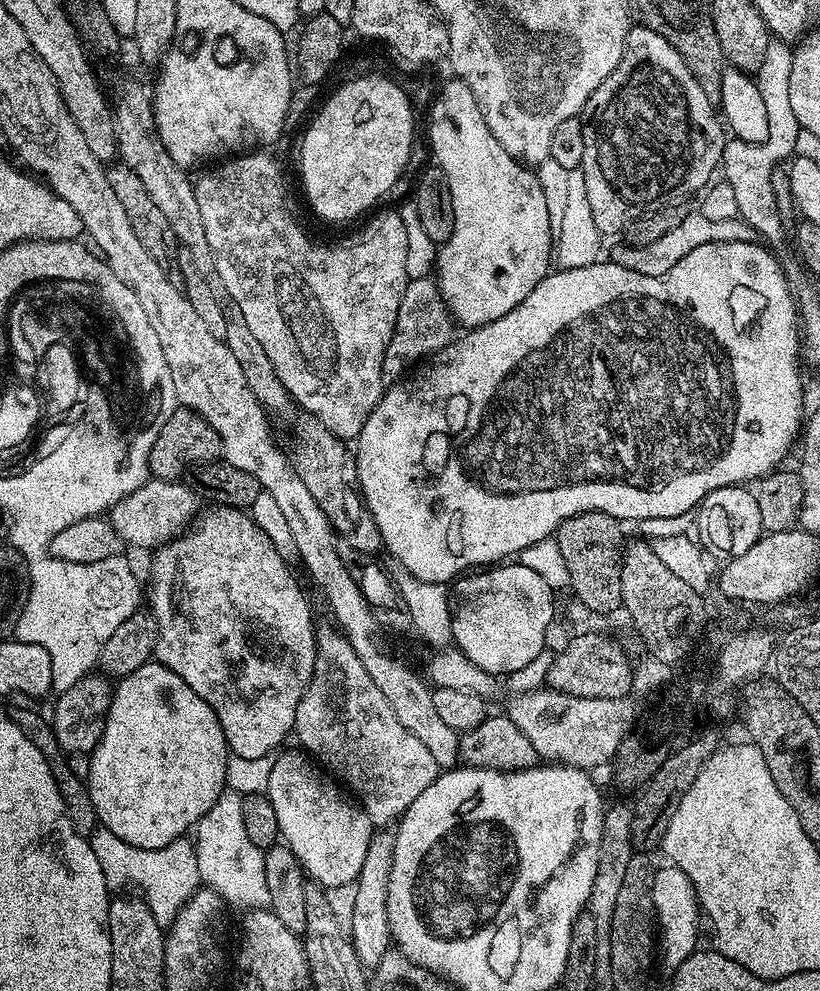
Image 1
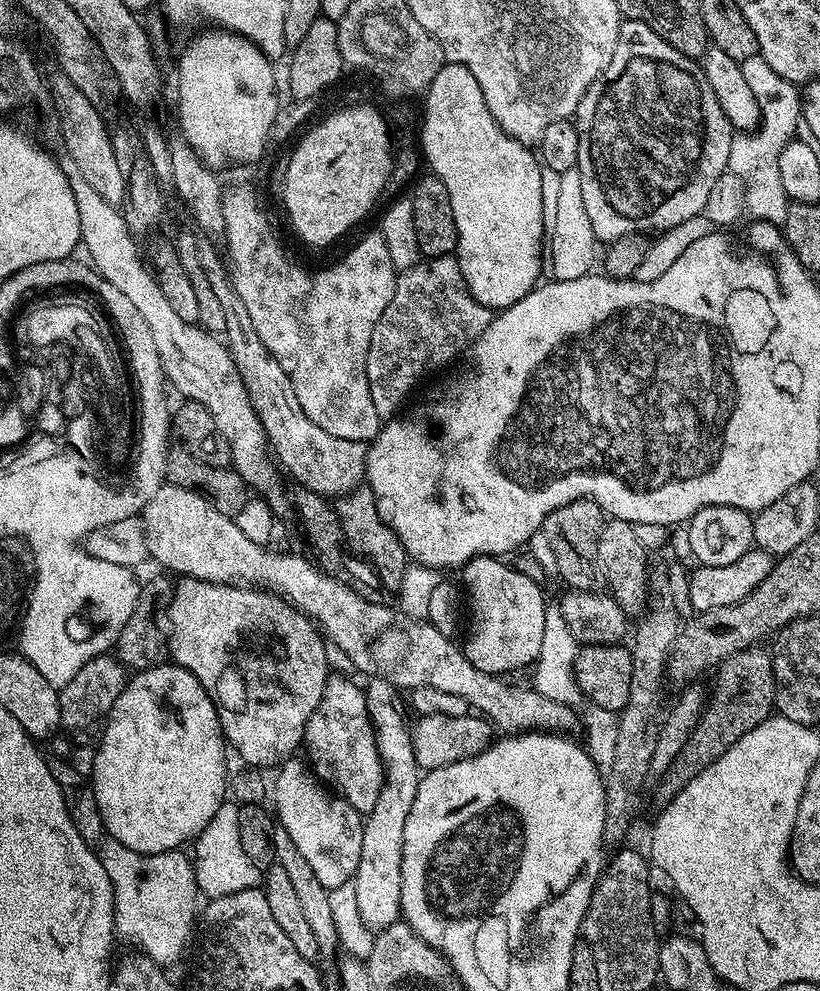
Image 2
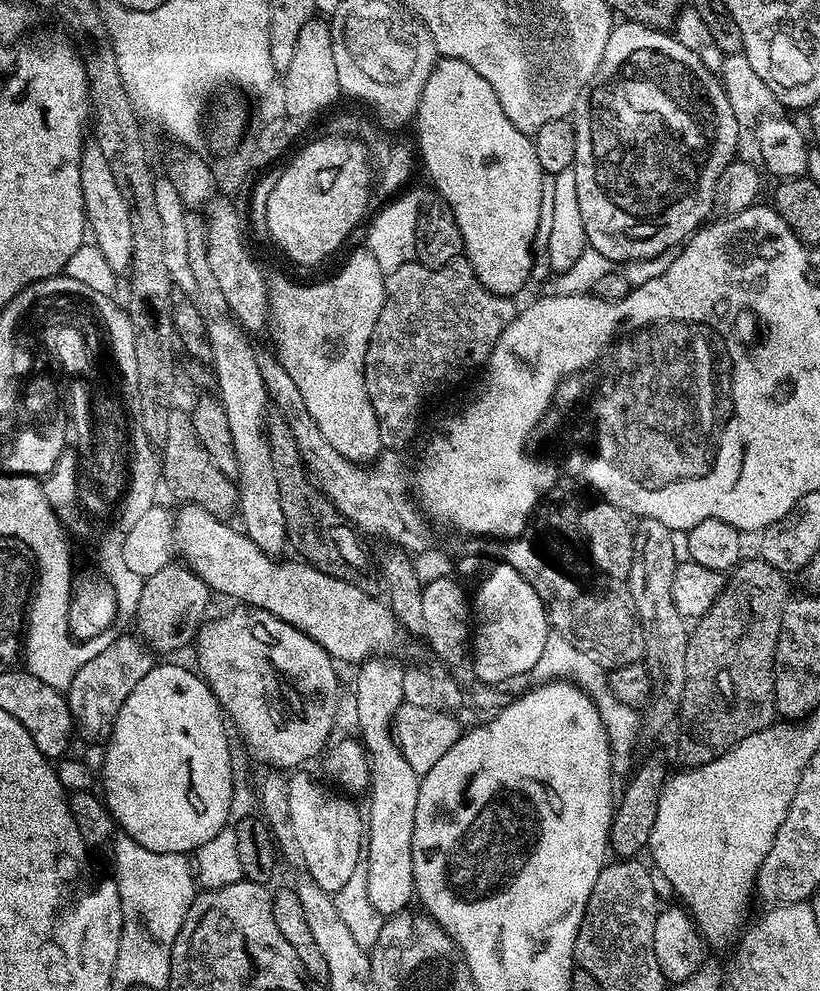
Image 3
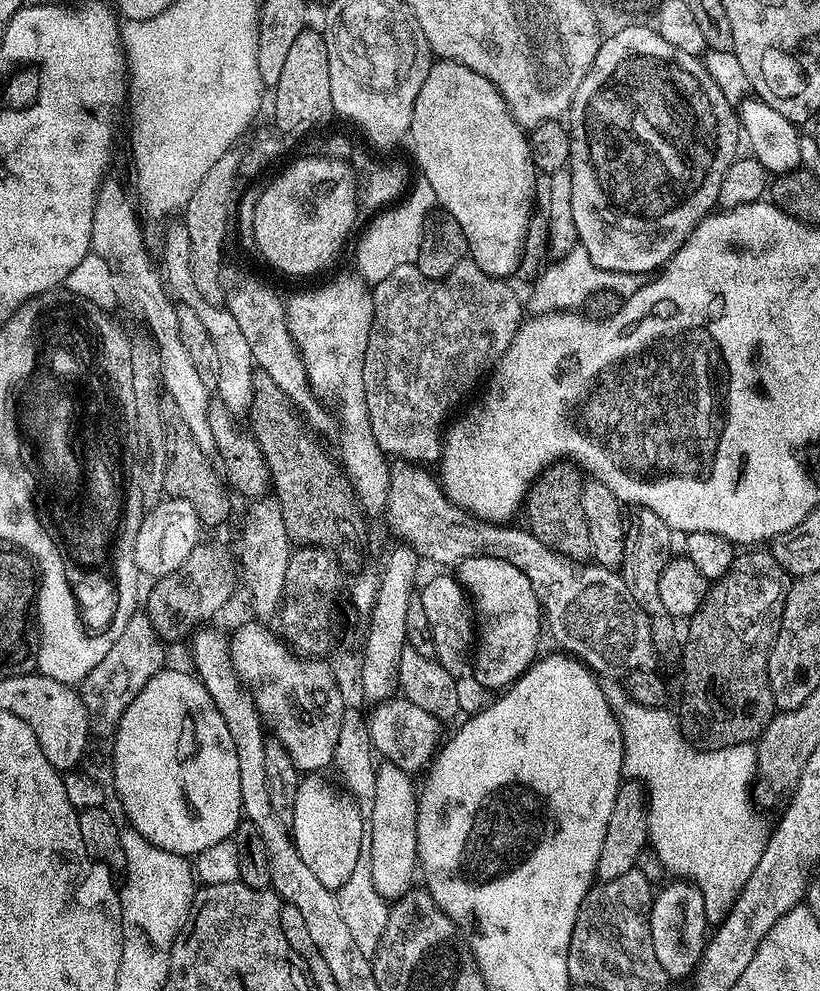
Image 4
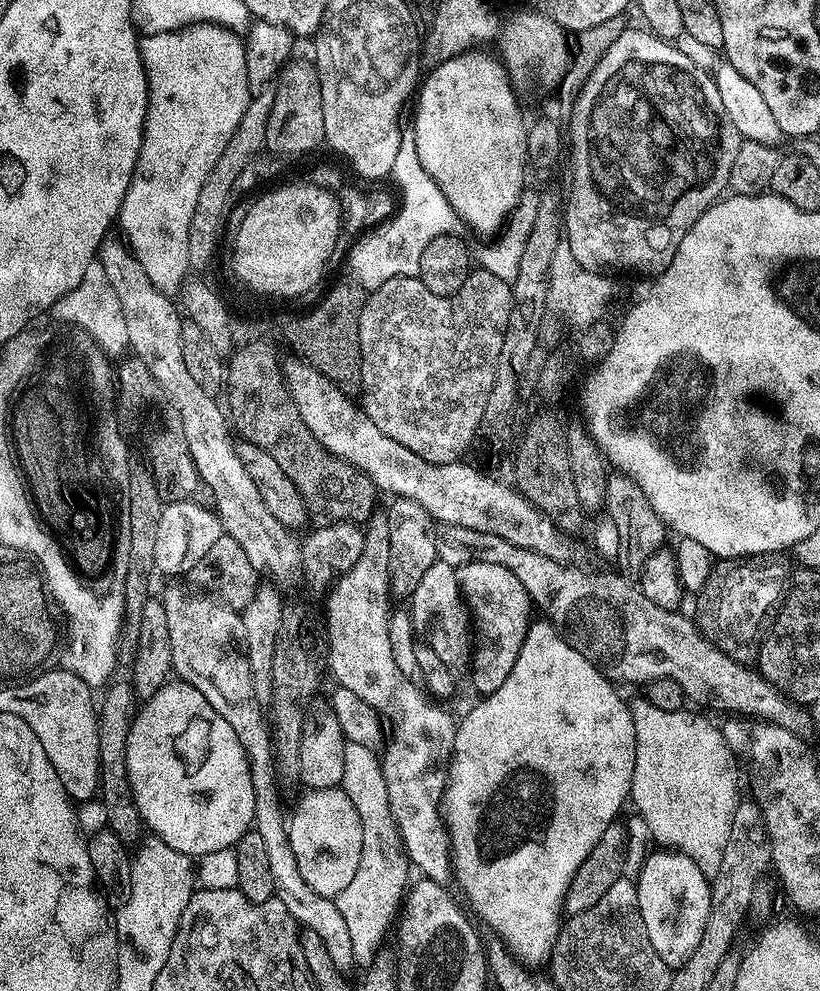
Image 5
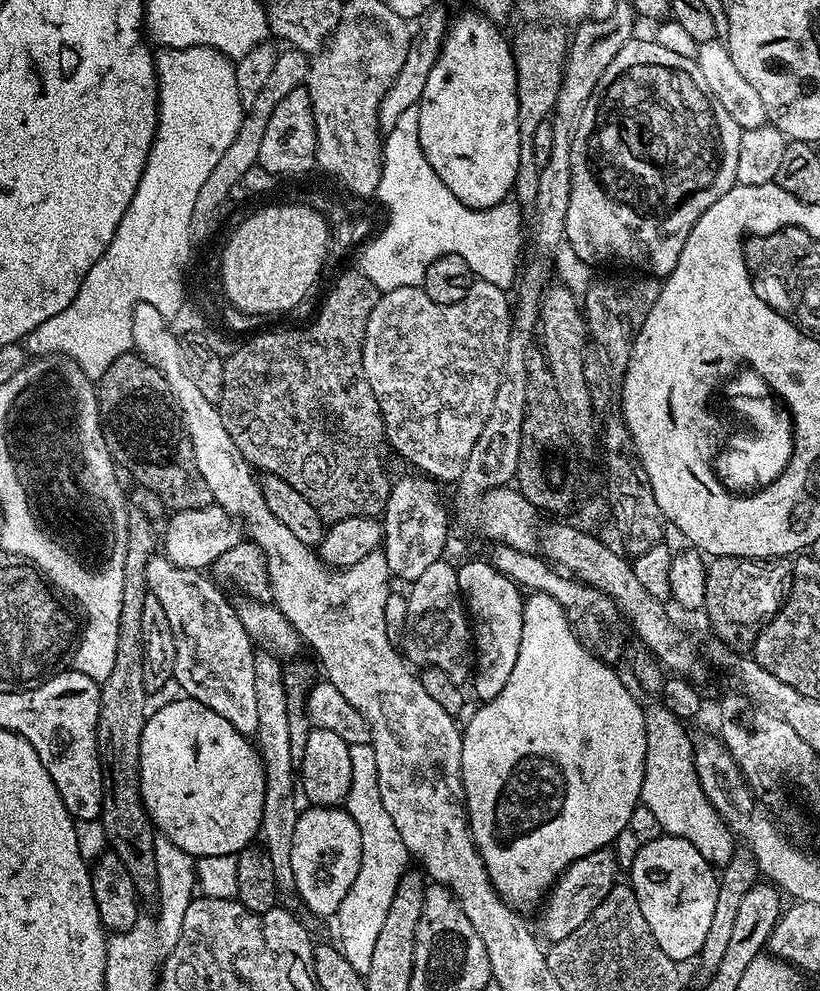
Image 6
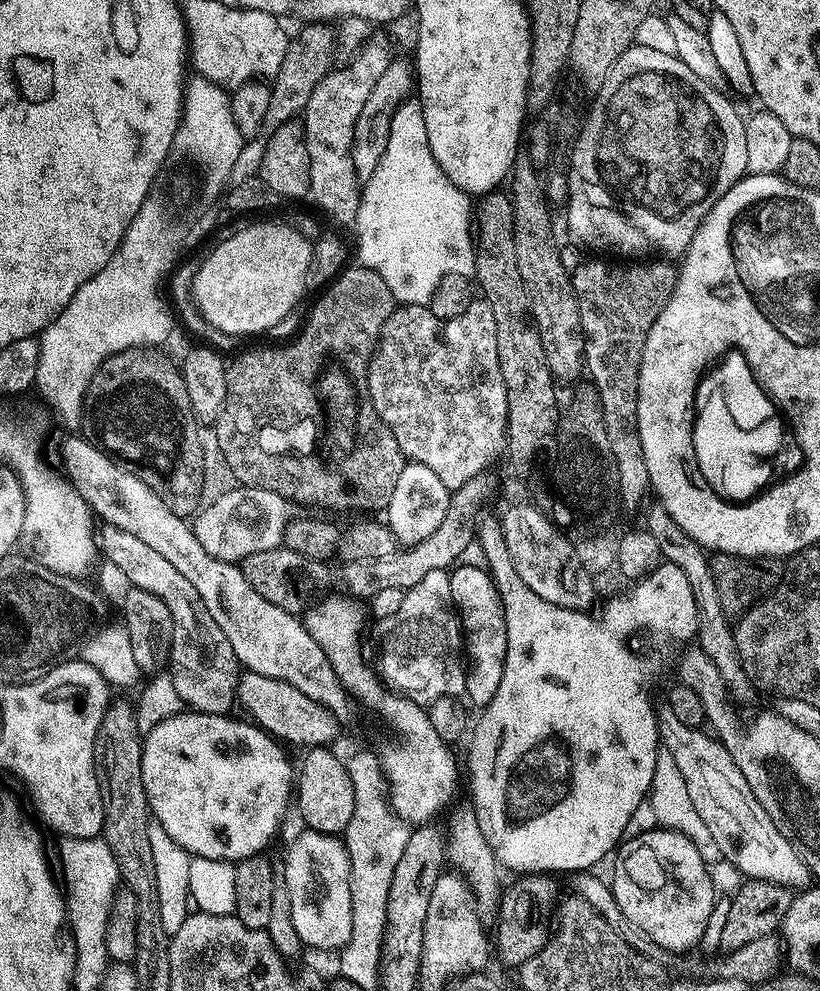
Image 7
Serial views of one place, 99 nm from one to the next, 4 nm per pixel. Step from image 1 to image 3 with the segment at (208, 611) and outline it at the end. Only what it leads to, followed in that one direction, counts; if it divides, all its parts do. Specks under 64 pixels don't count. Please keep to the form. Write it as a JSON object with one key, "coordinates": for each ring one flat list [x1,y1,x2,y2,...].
{"coordinates":[[233,608,236,608,233,612,201,624,200,631,196,633,194,649,200,663,199,675,204,677,218,698,231,727,235,731,237,728,241,738,248,743,249,753,252,751,260,760,269,760,272,763,269,765,276,770,299,769,307,760,314,759,316,755,319,757,333,739,332,727,336,724,336,711,340,708,337,665,332,655,301,628,290,626,260,608]]}

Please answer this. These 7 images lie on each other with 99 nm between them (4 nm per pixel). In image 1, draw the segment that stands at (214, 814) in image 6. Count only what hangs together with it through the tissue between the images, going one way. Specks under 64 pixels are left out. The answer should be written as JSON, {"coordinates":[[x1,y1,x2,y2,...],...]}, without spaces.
{"coordinates":[[149,662,138,666,138,670,134,670,134,674,119,677,118,683,113,687,112,701,108,707,108,714,104,718,104,733,98,746,90,753,89,760,92,761,88,764,86,783,90,798,94,802,96,819,102,827,110,830,110,834,122,838,122,842,130,842,130,846,154,849,179,840,187,833,184,832,187,828,188,831,195,829,197,822,206,814,206,810,210,810,210,806,214,806,214,802,220,797,221,792,225,791,224,779,229,755,228,743,222,734,222,726,218,722,214,710,206,701,198,698,198,694,194,694,194,690,190,690,190,686,186,686,186,682,182,682,182,678,178,678,178,674,174,674,174,670,170,670,164,664]]}

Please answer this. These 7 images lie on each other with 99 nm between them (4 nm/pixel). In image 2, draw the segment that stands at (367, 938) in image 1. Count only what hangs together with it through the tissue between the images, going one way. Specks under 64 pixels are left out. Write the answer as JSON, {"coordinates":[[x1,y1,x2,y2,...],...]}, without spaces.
{"coordinates":[[372,678,367,683,364,697,372,727,376,730,378,754,384,763,384,785,378,794,374,810,367,813,364,820,362,858,358,858,354,890,358,897,358,911,362,913,362,922,366,922,368,928,379,930,401,919,402,834,406,830,410,806,414,806,414,794,418,794,422,770,414,758,409,721,404,721,404,712,400,709,401,693,385,680]]}

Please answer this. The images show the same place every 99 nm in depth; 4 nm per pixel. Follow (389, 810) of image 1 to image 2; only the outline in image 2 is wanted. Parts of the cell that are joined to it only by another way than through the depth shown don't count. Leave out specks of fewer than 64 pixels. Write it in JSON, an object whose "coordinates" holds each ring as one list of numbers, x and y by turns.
{"coordinates":[[329,675,322,702,318,702,314,714,310,714,310,722,306,722,303,747,308,748,307,759,316,777,331,791,343,796,358,813,374,810,384,785,384,763,378,754,376,730,372,727,361,685,344,676]]}

